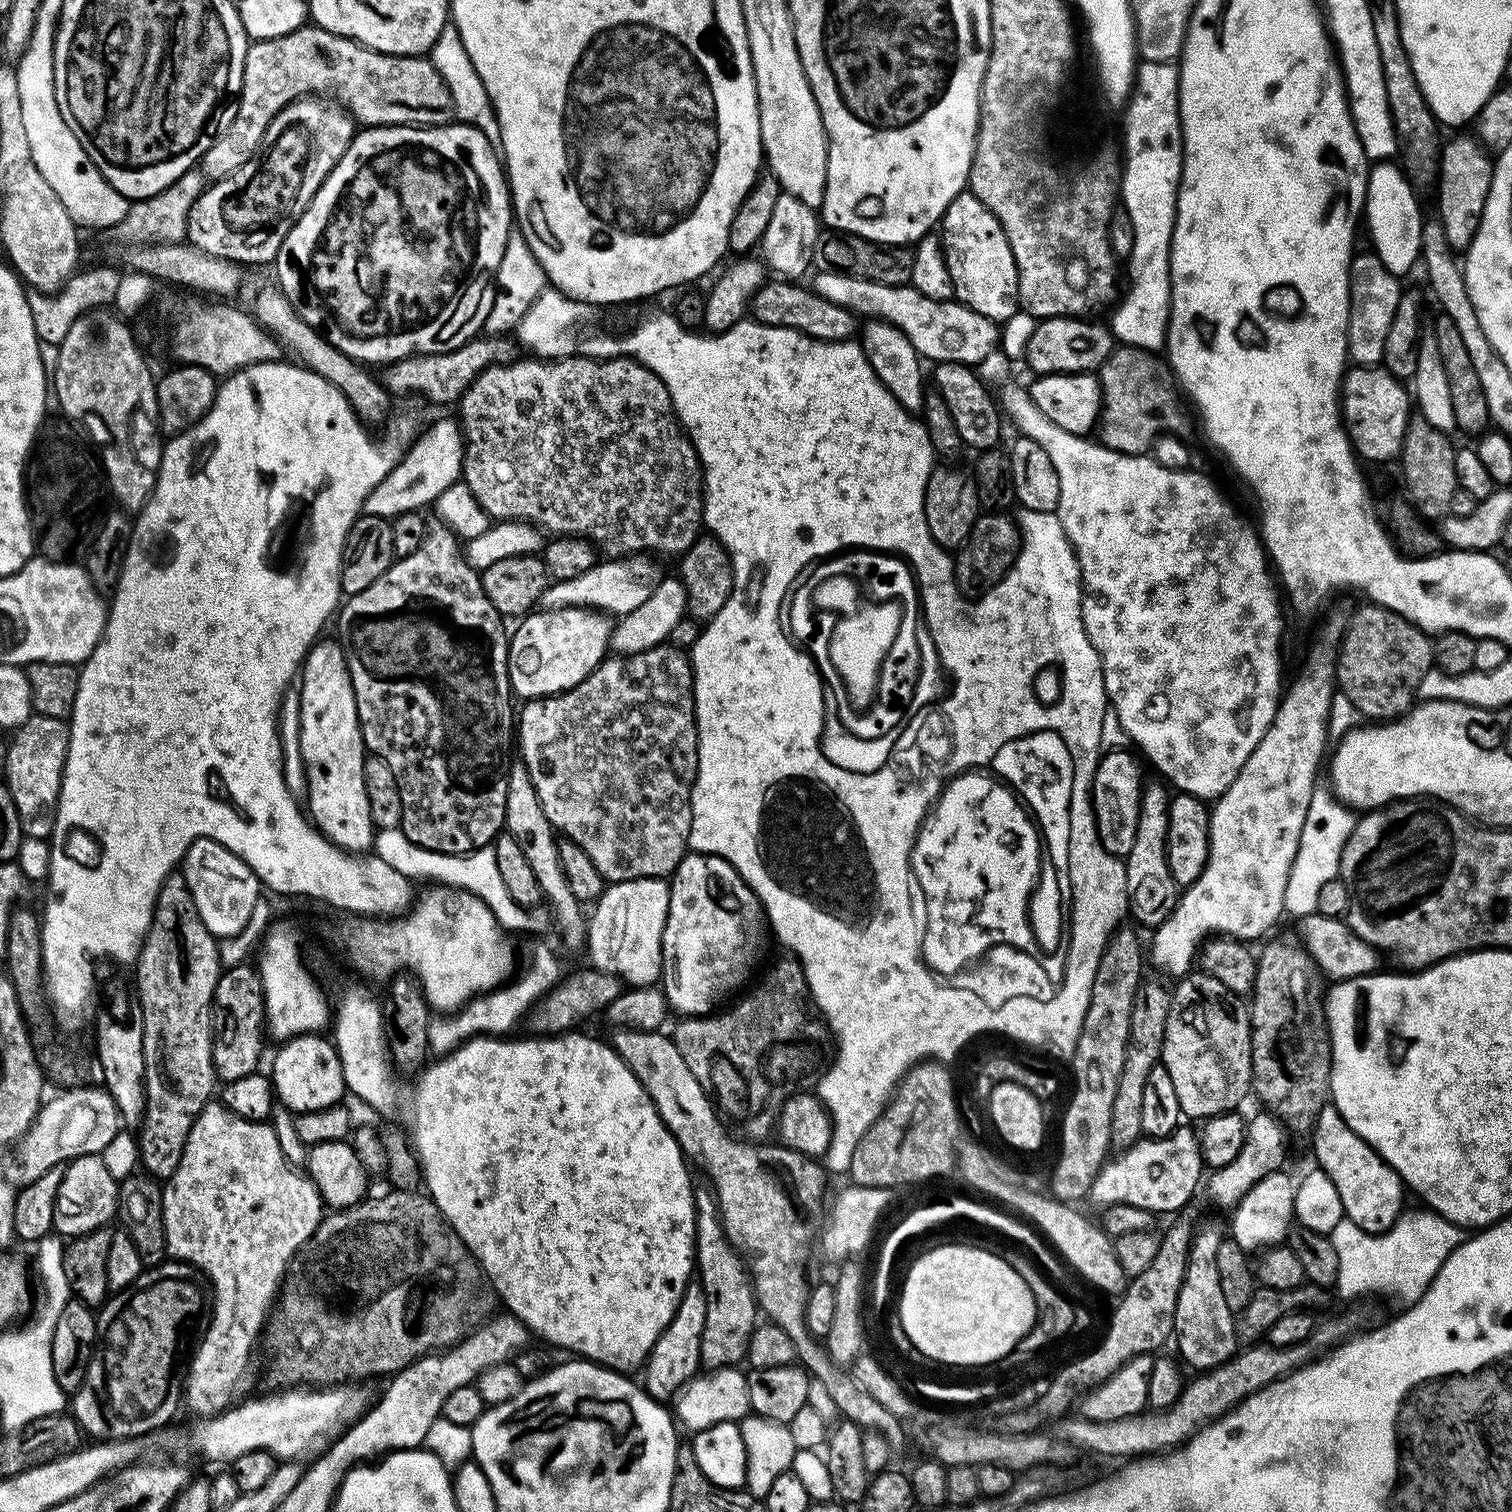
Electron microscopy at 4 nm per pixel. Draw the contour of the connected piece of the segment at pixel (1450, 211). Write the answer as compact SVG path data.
M1475 135L1456 136L1440 149L1440 167L1438 183L1435 185L1436 208L1446 230L1446 242L1453 250L1466 250L1472 245L1472 239L1478 234L1480 219L1486 206L1486 198L1492 185L1493 157Z

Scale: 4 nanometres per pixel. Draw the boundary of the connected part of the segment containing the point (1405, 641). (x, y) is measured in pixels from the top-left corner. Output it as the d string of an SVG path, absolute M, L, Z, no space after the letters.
M1365 603L1365 608L1360 608L1352 616L1352 621L1347 621L1343 637L1338 645L1338 655L1336 657L1336 682L1339 691L1350 700L1357 708L1359 715L1366 718L1369 716L1372 720L1388 720L1391 716L1400 716L1404 711L1413 707L1414 701L1417 699L1419 683L1422 681L1422 676L1434 667L1432 658L1433 641L1430 639L1429 633L1423 632L1417 624L1411 624L1401 613L1384 608L1381 604Z

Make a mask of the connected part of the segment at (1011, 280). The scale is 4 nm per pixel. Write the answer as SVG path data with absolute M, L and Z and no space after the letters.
M970 190L959 192L954 198L954 202L950 202L948 209L944 211L940 218L938 225L938 235L940 237L940 244L944 248L944 257L946 258L946 266L950 270L950 278L954 286L954 297L957 301L964 304L972 311L977 311L978 314L984 315L986 318L995 322L1003 322L1008 320L1020 308L1020 295L1016 293L1018 290L1018 270L1014 262L1014 254L1010 250L1010 242L1006 238L1006 230L1002 230L1002 222L998 222L998 218L994 218L994 214L990 214L990 210L986 206L982 206L982 202L978 202L978 198Z

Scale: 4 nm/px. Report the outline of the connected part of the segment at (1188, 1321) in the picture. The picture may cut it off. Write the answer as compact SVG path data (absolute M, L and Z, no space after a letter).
M1210 1220L1195 1229L1192 1245L1188 1247L1186 1274L1182 1278L1182 1290L1178 1290L1178 1306L1174 1314L1174 1345L1180 1351L1179 1359L1196 1370L1222 1366L1238 1351L1236 1316L1226 1306L1222 1295L1222 1282L1218 1279L1218 1246L1226 1239L1226 1228L1216 1220Z

